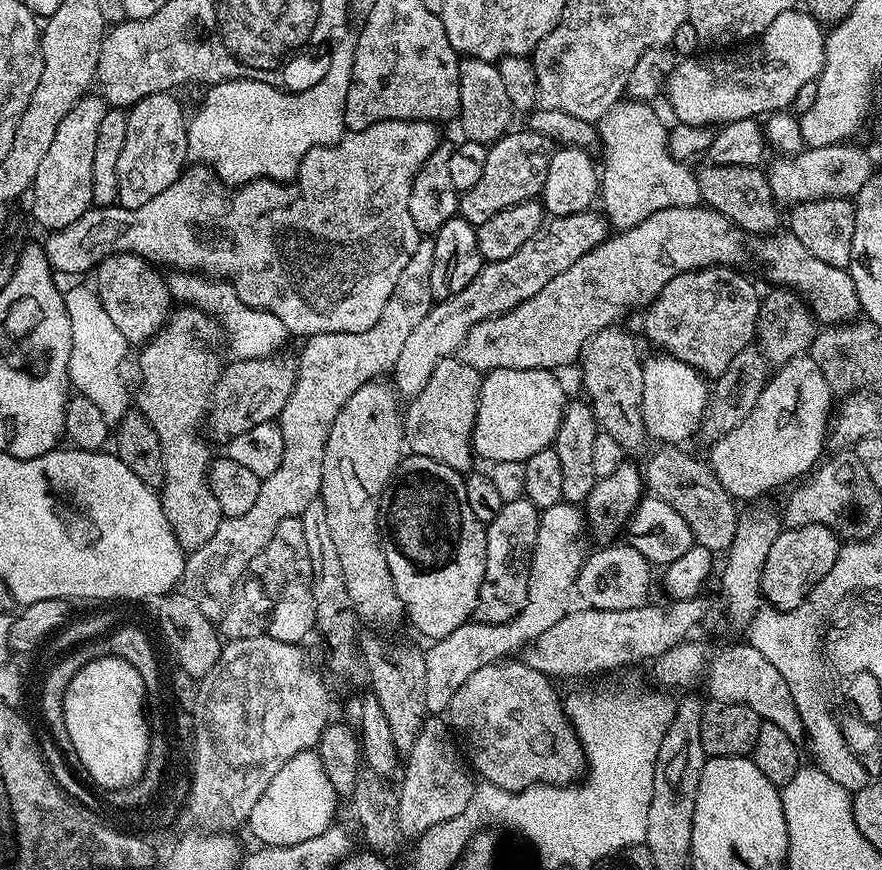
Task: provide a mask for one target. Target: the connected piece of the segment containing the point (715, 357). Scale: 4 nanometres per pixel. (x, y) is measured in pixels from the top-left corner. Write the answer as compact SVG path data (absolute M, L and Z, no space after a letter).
M735 267L695 268L693 272L683 272L670 278L670 282L662 286L655 300L647 305L644 332L656 350L663 350L675 360L686 362L686 366L690 366L705 378L715 378L721 376L726 366L734 362L734 357L743 348L749 347L756 340L761 299L761 293L756 293L755 286Z

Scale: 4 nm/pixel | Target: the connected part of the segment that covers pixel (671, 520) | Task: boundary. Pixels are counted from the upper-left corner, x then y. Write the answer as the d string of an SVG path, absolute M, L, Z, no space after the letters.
M646 496L636 509L633 509L629 522L626 526L628 540L633 548L628 544L609 543L607 546L600 546L600 549L582 565L586 546L582 540L586 532L585 513L573 504L559 503L541 511L538 535L535 538L534 554L531 556L531 576L527 586L527 602L518 615L509 623L478 623L475 620L463 623L458 626L453 633L444 636L442 639L431 643L425 651L426 658L426 706L431 715L443 715L453 700L454 694L462 686L470 674L475 670L480 670L486 665L499 663L505 658L511 657L510 654L516 655L523 651L534 638L539 634L554 626L555 622L571 609L572 592L576 588L580 591L580 596L584 599L583 603L589 608L598 610L634 610L643 608L649 603L650 596L648 591L652 588L652 568L648 565L648 560L667 566L670 562L676 562L682 558L686 551L692 548L695 540L690 526L686 520L672 506L662 502L653 496Z

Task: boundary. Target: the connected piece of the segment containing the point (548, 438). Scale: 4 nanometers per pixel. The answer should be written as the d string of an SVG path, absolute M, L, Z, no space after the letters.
M499 368L480 381L478 414L472 431L475 455L496 464L516 464L529 460L538 450L553 447L564 417L564 388L555 371L546 368L510 370Z

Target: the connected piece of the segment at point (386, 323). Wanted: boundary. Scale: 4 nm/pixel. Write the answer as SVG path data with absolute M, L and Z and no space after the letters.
M421 239L418 250L414 250L414 258L410 258L406 270L402 270L398 286L394 286L394 294L390 294L390 302L386 302L386 310L382 310L382 318L378 318L370 330L314 334L303 341L304 349L298 355L296 365L296 385L278 418L284 443L278 470L261 479L258 499L246 514L225 516L206 546L193 548L187 553L182 588L206 618L214 622L223 618L228 603L243 581L240 579L244 572L246 576L252 560L258 558L262 546L270 542L274 530L278 530L278 522L300 517L306 506L319 497L322 458L326 454L330 428L356 390L391 373L406 338L414 331L414 326L426 318L434 303L430 290L430 270L433 267L434 239Z

